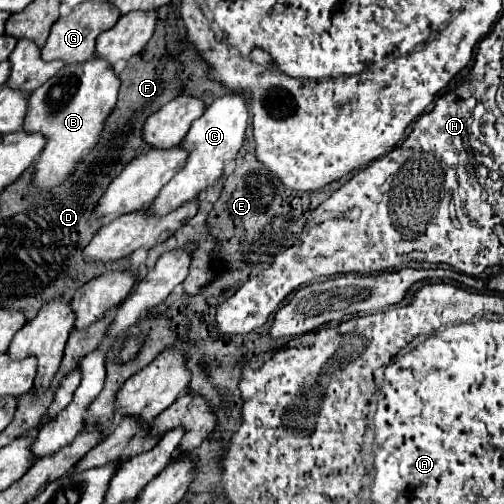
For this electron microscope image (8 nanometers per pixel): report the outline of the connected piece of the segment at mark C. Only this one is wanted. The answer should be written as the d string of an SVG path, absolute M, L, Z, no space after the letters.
M233 92L233 94L225 94L225 96L217 98L205 110L205 114L193 122L189 134L181 142L189 150L189 158L187 158L185 168L171 178L171 182L159 192L155 202L149 206L149 210L155 212L157 216L163 216L163 214L175 210L177 206L193 200L209 186L213 186L221 178L227 160L233 160L235 154L239 152L239 148L243 144L245 130L247 130L247 120L249 120L247 100L243 98L241 92Z

